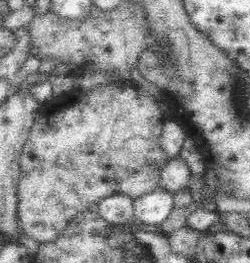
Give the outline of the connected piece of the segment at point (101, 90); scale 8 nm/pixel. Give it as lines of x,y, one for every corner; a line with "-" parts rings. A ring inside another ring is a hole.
112,82
87,91
74,87
63,97
52,96
42,103
18,159
16,213
20,230
39,243
53,242
77,215
104,198
120,194
135,200
159,188
160,169
170,158
160,146
167,116
147,90

